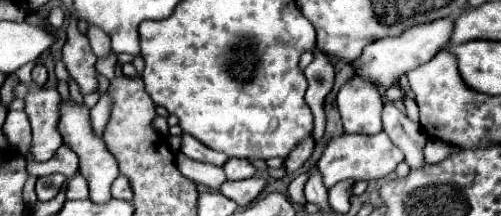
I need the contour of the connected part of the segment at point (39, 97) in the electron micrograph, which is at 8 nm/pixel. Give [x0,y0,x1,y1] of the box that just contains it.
[16,62,62,162]

